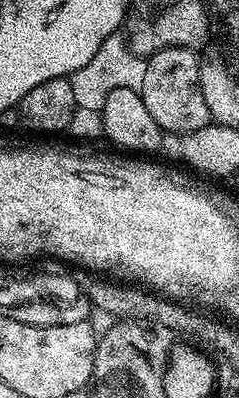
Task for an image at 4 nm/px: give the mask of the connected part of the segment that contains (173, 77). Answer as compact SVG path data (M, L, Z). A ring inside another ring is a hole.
M173 46L146 58L144 84L141 90L144 108L156 120L167 135L191 134L211 125L208 104L204 104L204 92L200 92L200 68L202 62L188 46Z

